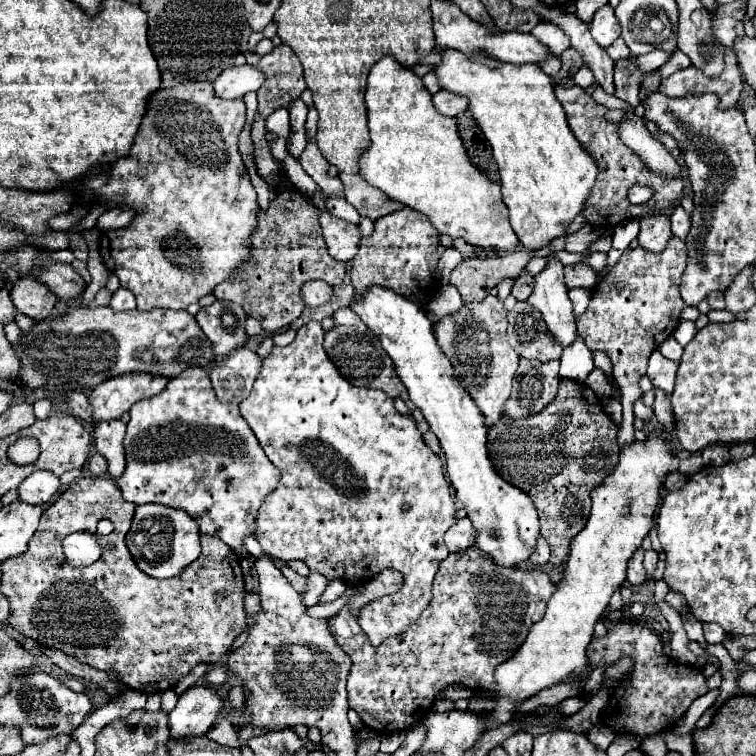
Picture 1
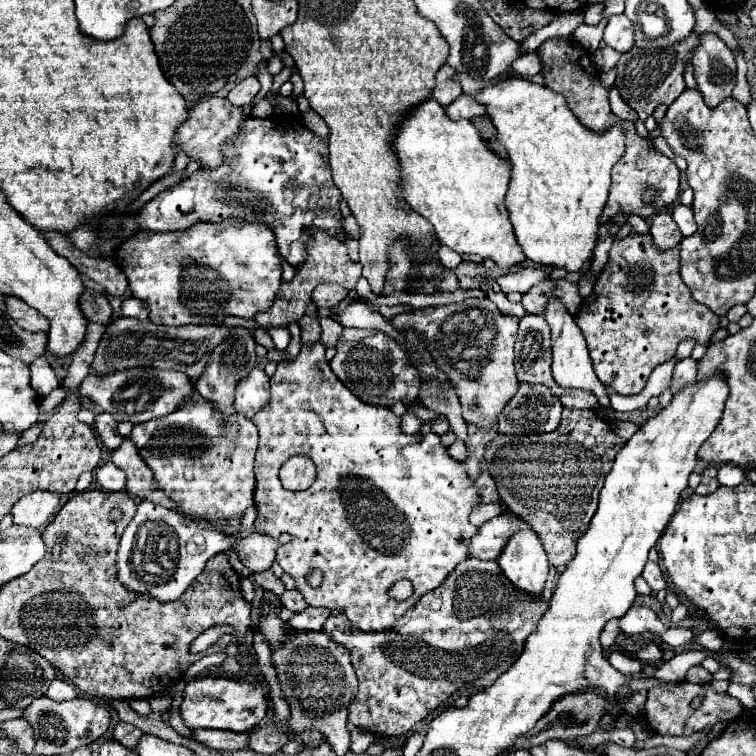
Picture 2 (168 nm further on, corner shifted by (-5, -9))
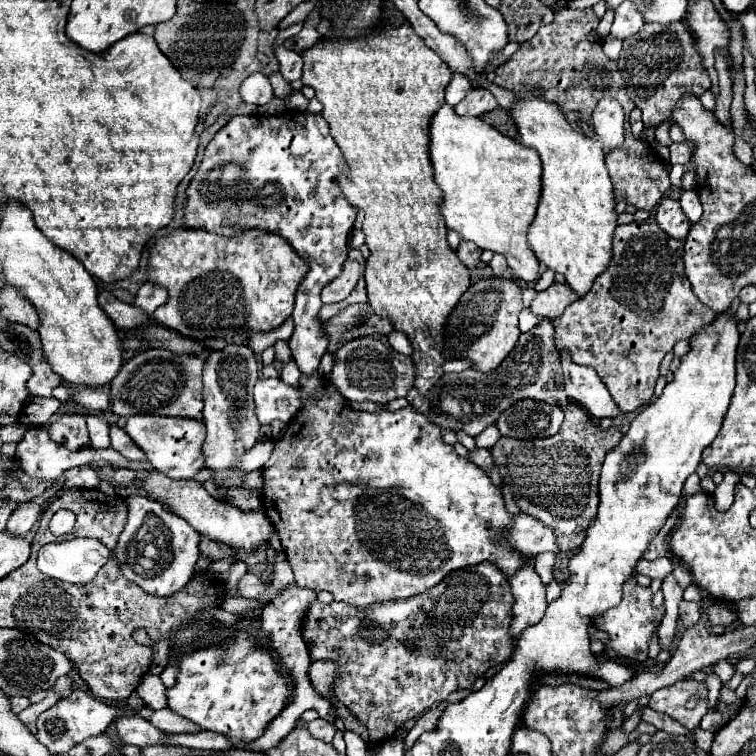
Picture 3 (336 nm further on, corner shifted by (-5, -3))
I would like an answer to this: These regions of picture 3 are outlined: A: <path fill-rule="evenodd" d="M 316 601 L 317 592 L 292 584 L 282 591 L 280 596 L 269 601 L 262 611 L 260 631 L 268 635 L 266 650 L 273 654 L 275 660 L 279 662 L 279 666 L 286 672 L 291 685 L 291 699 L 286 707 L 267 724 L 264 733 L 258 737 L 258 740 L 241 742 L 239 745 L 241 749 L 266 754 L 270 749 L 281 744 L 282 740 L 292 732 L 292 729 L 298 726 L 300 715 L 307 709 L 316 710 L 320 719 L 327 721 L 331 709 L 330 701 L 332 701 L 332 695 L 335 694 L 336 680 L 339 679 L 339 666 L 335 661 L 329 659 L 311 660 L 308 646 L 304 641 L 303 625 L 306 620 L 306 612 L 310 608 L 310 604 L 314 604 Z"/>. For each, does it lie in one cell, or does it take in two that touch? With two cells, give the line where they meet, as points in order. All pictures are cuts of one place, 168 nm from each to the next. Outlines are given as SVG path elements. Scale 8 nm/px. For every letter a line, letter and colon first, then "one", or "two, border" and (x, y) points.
A: two, border (311, 660), (306, 674), (309, 683), (320, 696), (329, 702)

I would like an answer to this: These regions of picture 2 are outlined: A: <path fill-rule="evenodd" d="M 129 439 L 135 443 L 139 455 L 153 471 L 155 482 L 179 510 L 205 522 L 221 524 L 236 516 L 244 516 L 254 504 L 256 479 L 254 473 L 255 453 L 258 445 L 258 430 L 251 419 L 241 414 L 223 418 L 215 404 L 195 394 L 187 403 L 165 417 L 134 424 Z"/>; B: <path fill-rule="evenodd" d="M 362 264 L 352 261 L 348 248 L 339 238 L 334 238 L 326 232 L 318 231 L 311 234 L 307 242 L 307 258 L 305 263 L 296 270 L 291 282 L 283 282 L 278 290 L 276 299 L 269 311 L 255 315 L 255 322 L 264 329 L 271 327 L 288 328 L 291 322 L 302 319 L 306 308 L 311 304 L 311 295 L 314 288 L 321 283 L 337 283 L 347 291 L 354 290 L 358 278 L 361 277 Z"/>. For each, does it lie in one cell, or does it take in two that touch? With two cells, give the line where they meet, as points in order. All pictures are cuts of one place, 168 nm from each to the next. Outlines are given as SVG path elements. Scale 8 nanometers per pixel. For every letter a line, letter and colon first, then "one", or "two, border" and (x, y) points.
A: one
B: one

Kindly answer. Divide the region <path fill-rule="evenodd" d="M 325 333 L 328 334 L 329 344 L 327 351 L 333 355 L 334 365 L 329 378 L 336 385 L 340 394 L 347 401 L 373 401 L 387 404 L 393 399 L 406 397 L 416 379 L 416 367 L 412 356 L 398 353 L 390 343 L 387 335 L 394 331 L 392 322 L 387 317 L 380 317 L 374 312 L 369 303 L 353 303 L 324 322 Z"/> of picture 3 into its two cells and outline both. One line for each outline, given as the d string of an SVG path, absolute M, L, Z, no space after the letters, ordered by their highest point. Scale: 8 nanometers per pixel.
M353 303L325 321L324 329L329 337L327 351L335 354L343 343L351 339L373 333L388 335L394 331L394 326L387 317L378 316L369 303Z
M373 333L372 335L365 335L364 337L357 337L351 339L340 346L340 349L333 355L334 365L332 373L329 378L332 383L336 385L340 394L347 399L347 401L373 401L374 403L387 404L393 399L399 397L406 397L406 394L412 387L416 379L416 367L412 356L398 353L390 343L388 343L387 335Z

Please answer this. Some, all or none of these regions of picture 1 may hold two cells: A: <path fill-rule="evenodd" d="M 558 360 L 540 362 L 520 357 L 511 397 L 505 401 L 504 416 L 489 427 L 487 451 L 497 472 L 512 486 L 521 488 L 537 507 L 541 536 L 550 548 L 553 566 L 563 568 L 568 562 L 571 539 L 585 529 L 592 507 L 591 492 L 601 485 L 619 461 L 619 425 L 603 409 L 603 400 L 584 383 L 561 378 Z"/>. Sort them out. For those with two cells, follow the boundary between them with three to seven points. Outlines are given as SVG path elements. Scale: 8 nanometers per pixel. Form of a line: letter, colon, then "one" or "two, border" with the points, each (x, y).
A: two, border (561, 378), (555, 397), (539, 412), (531, 413), (525, 417), (504, 415)

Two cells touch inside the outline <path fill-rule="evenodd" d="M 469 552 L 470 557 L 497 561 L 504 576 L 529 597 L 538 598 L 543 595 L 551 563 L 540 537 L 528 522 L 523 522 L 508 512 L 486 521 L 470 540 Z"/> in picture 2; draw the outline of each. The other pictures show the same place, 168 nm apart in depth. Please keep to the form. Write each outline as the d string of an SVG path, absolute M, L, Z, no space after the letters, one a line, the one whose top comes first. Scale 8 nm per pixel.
M508 512L486 521L470 540L470 557L497 561L507 545L507 540L520 531L522 523L523 520Z
M528 522L510 536L497 562L515 588L529 597L543 595L551 563L540 537Z

